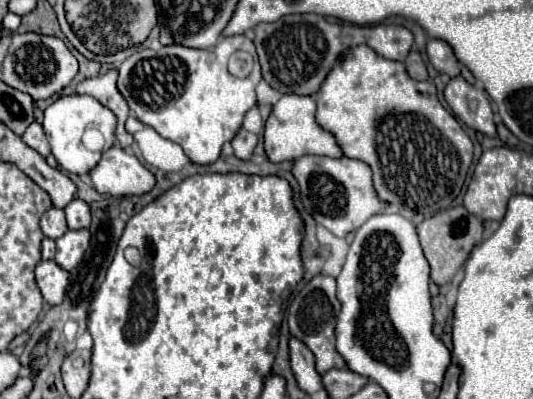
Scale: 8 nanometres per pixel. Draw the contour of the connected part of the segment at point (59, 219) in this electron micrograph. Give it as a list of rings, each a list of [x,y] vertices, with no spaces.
[[[49,208],[43,216],[41,216],[41,230],[47,238],[61,238],[69,228],[65,222],[65,212],[59,208]]]

